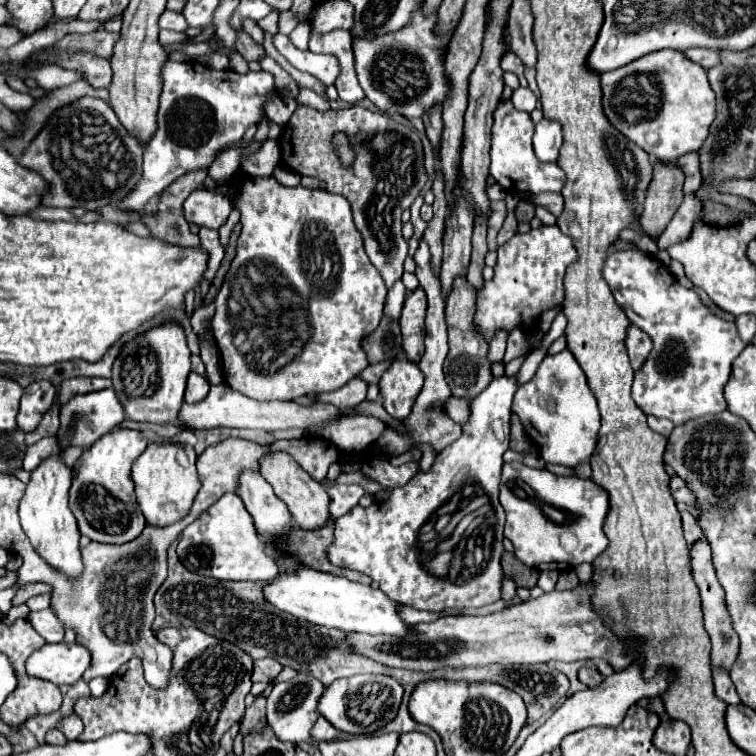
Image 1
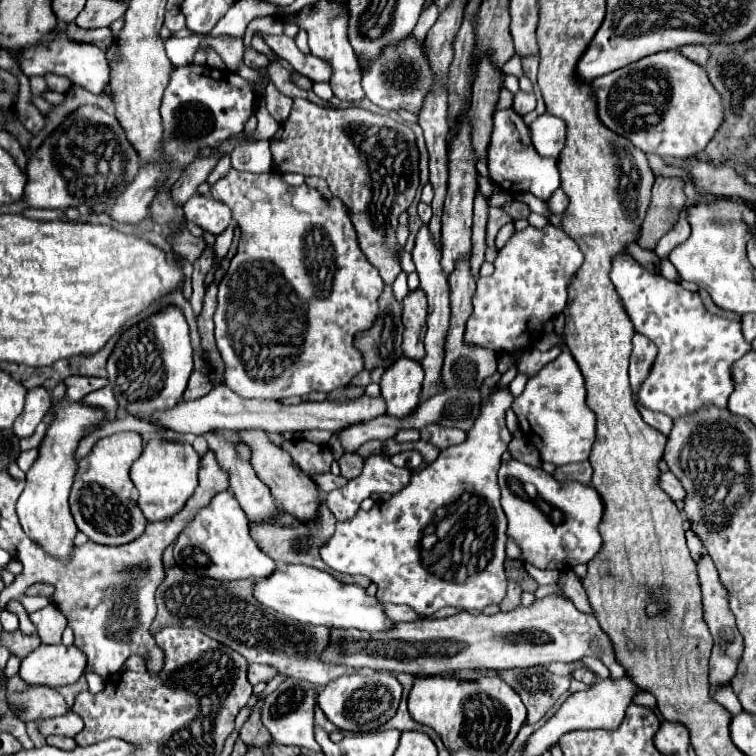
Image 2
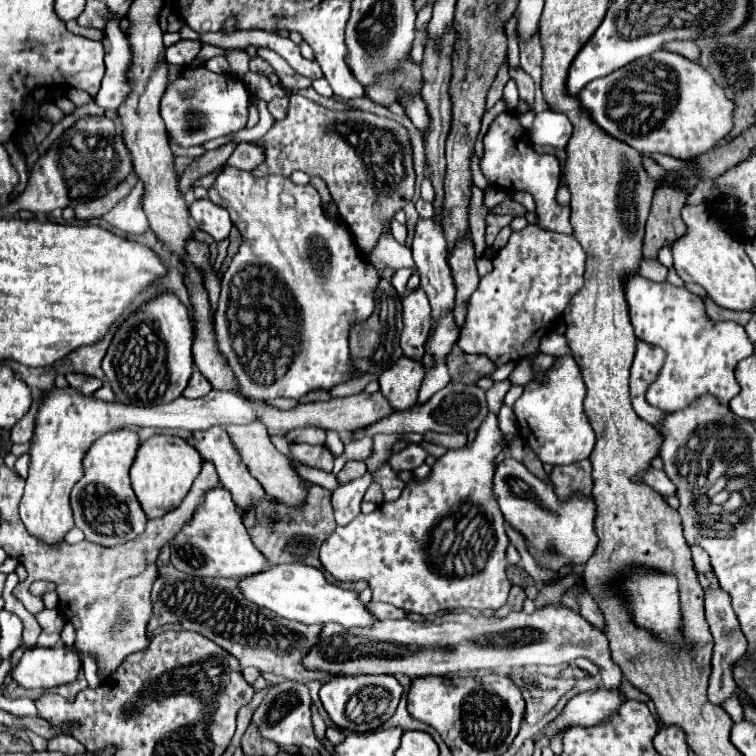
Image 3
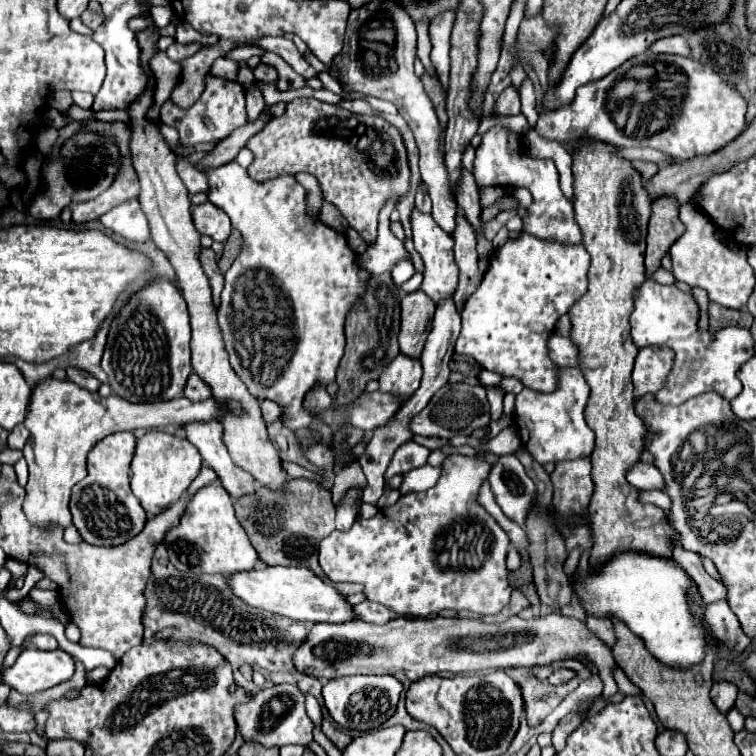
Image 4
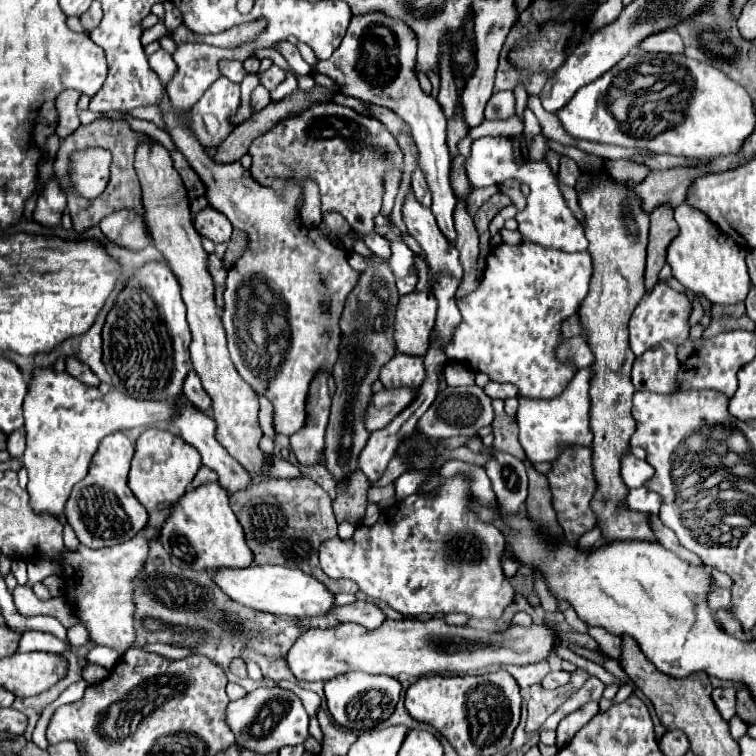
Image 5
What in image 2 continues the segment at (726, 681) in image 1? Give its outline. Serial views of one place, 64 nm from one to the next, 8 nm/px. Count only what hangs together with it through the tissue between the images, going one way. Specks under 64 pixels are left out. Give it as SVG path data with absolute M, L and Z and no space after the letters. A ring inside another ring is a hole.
M726 686L726 688L722 688L722 690L718 690L716 692L716 696L714 696L714 700L718 702L718 704L722 704L732 716L736 716L736 714L740 714L742 712L742 706L740 706L740 700L736 698L736 694L732 692L732 686Z

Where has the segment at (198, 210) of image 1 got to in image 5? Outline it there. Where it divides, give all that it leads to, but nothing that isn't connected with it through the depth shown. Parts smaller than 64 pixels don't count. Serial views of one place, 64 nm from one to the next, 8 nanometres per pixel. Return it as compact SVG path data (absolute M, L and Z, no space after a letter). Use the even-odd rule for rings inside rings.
M204 208L196 214L196 220L194 220L194 228L198 230L200 236L212 240L214 244L220 244L220 242L228 242L230 240L230 234L232 234L232 224L230 220L220 214L218 210L214 208Z

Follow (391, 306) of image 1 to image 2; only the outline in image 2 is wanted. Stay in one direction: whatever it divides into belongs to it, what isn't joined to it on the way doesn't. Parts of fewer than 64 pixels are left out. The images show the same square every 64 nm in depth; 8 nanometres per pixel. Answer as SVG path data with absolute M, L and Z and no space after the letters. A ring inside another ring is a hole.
M400 272L400 274L396 276L394 284L392 284L396 300L404 300L404 296L410 292L410 290L408 290L408 286L406 286L406 278L408 278L408 274L406 274L406 272Z

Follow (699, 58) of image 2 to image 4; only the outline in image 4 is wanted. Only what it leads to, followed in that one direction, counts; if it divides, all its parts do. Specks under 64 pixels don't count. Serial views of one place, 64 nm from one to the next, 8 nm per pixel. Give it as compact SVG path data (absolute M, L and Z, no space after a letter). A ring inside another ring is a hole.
M672 36L672 38L662 38L660 42L654 42L650 46L652 52L658 52L658 54L678 54L678 56L688 56L690 54L690 46L688 42L684 40L684 36Z

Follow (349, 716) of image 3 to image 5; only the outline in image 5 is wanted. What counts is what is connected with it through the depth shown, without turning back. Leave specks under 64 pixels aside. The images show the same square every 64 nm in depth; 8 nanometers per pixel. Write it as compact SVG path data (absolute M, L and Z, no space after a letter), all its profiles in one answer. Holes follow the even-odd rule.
M348 672L326 682L324 692L332 718L350 730L370 730L378 722L386 720L400 698L400 682L392 676L368 676L364 672Z

